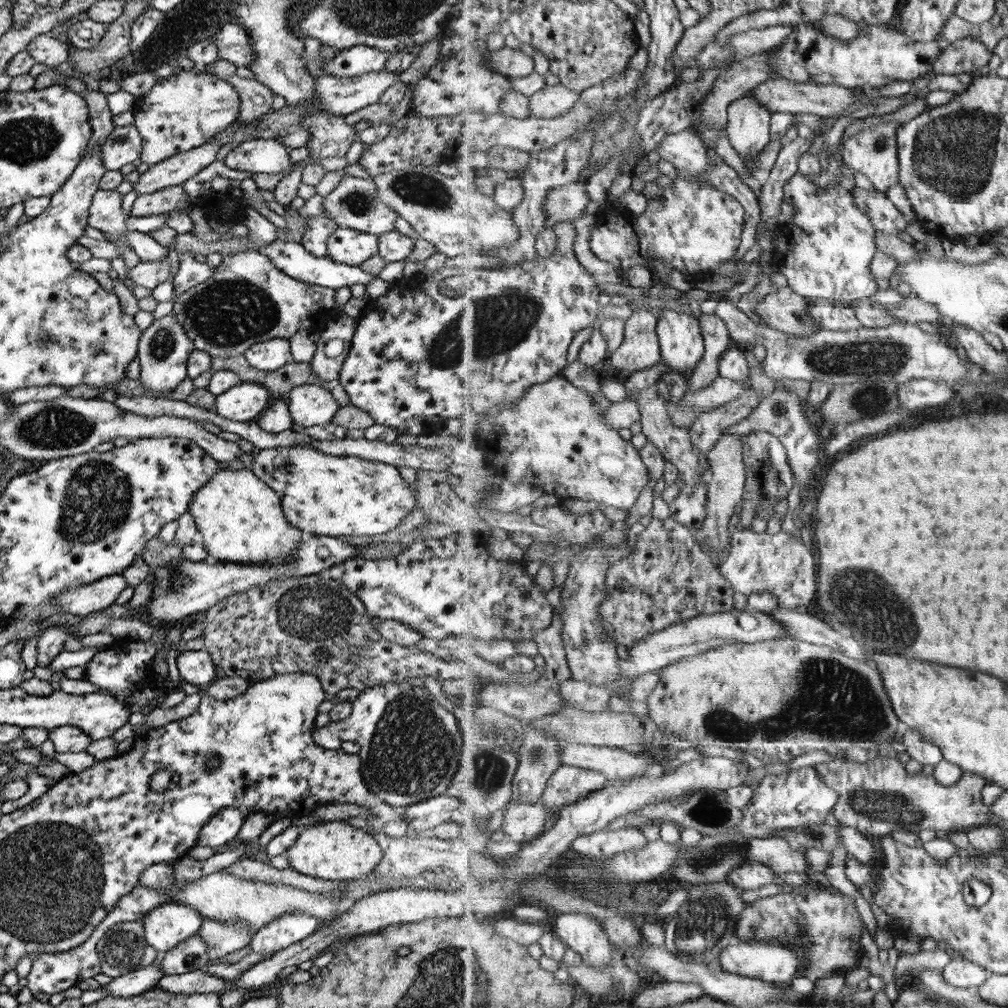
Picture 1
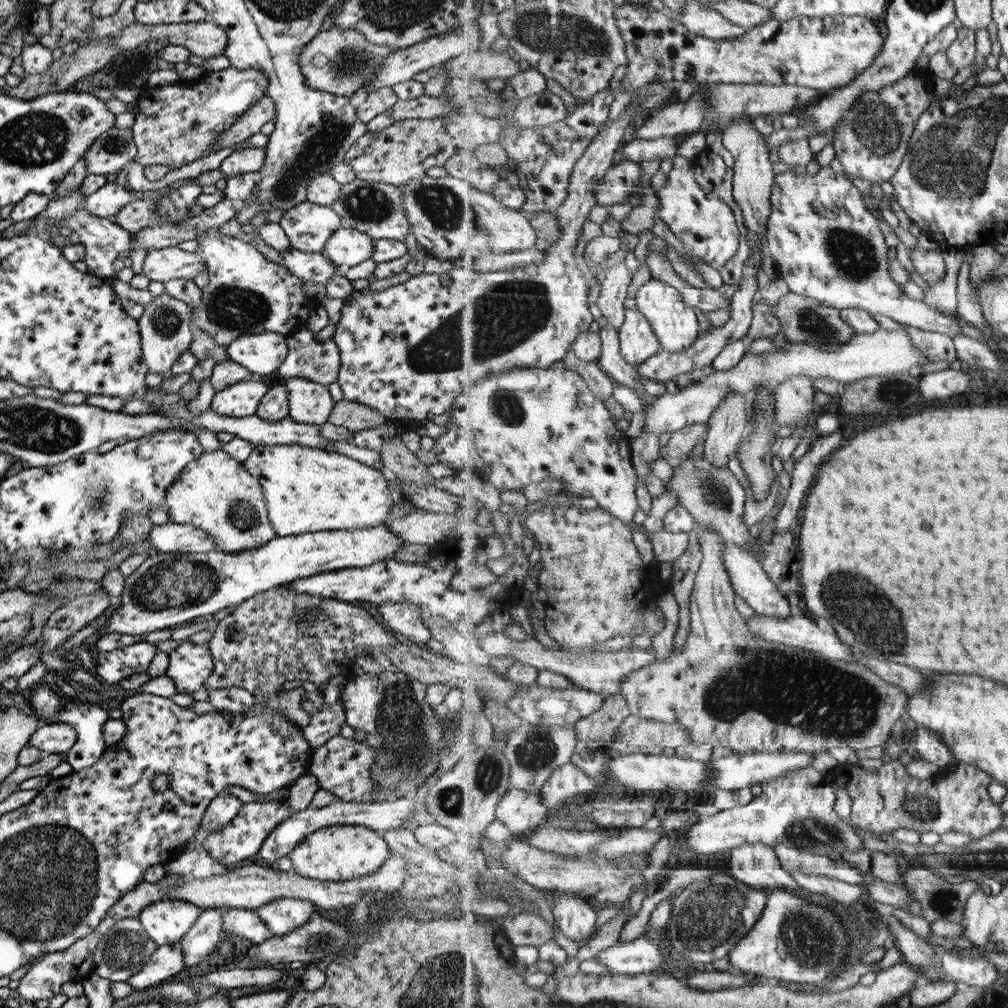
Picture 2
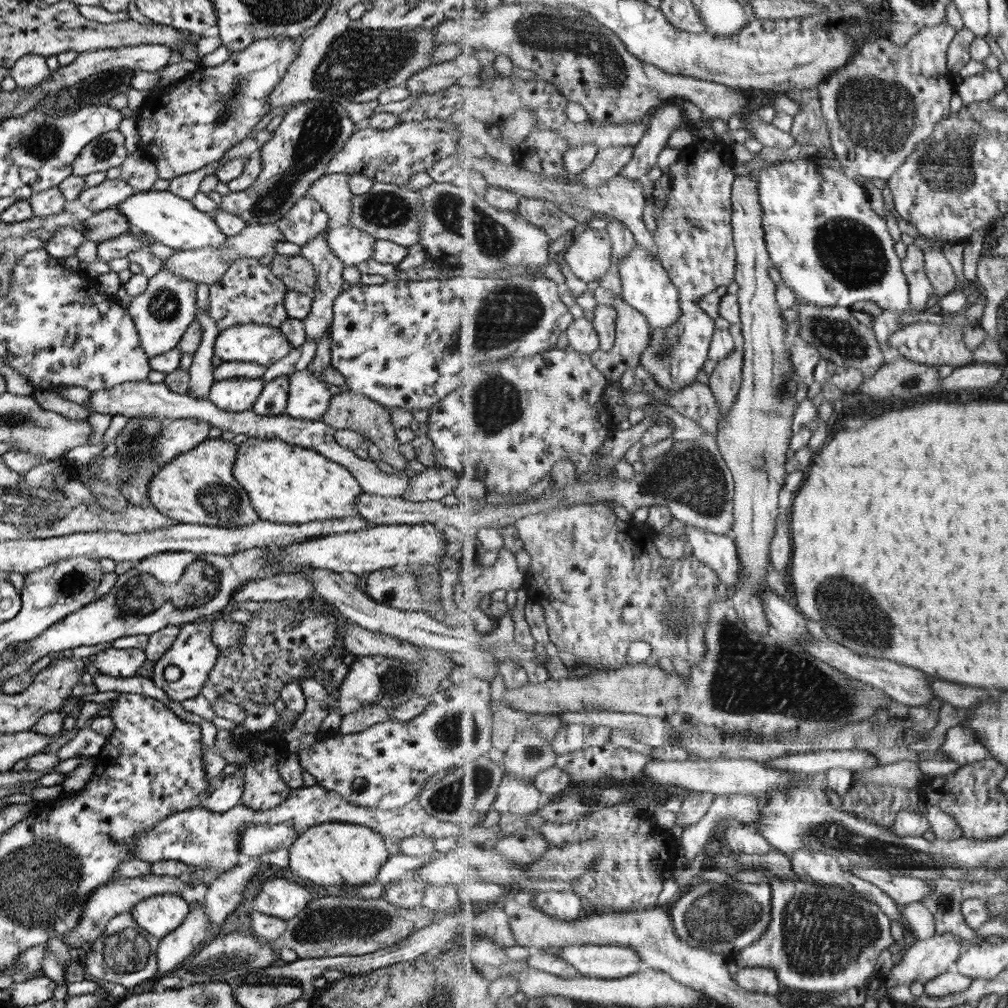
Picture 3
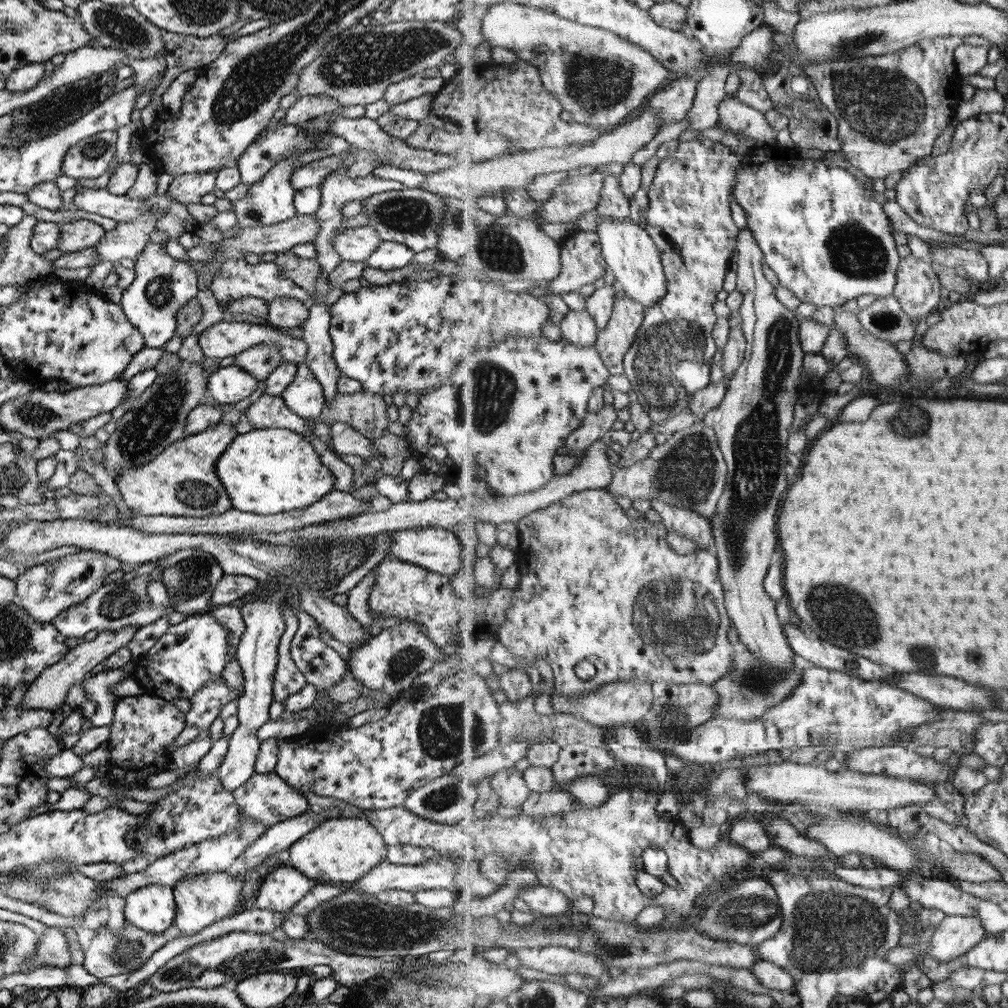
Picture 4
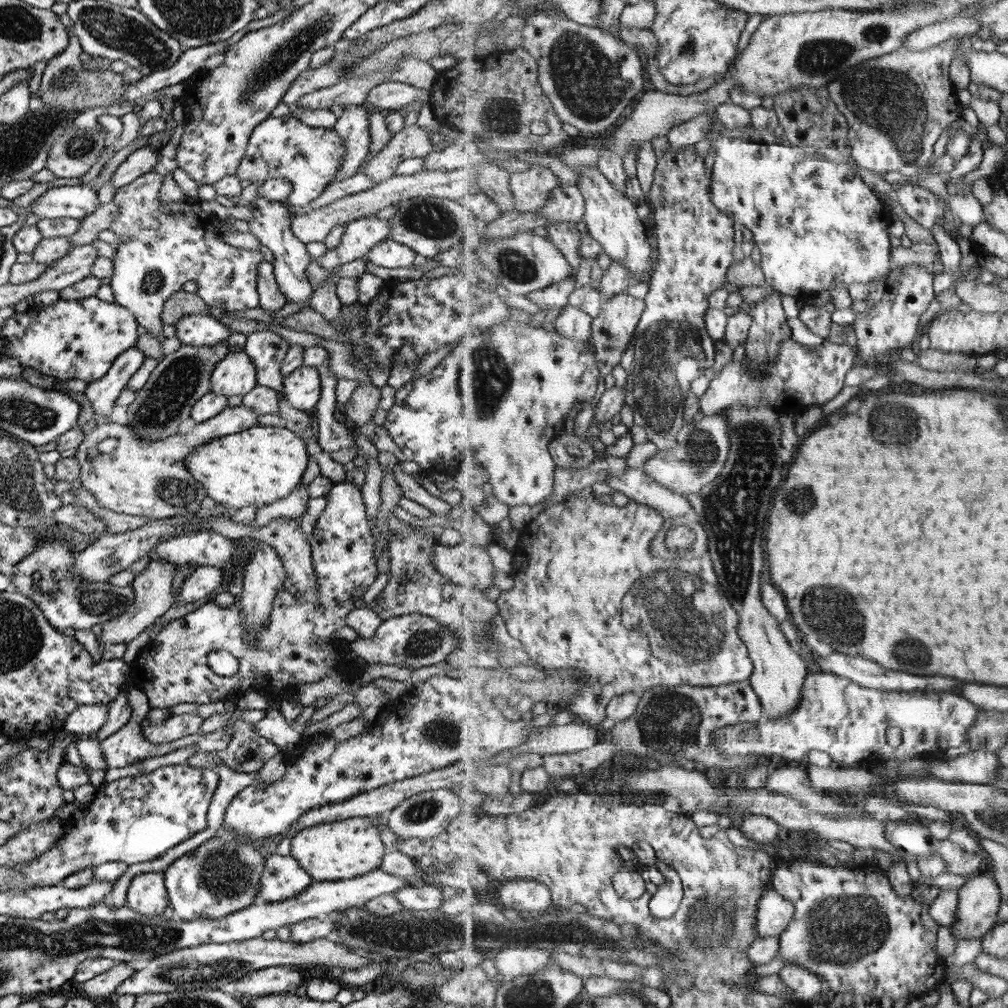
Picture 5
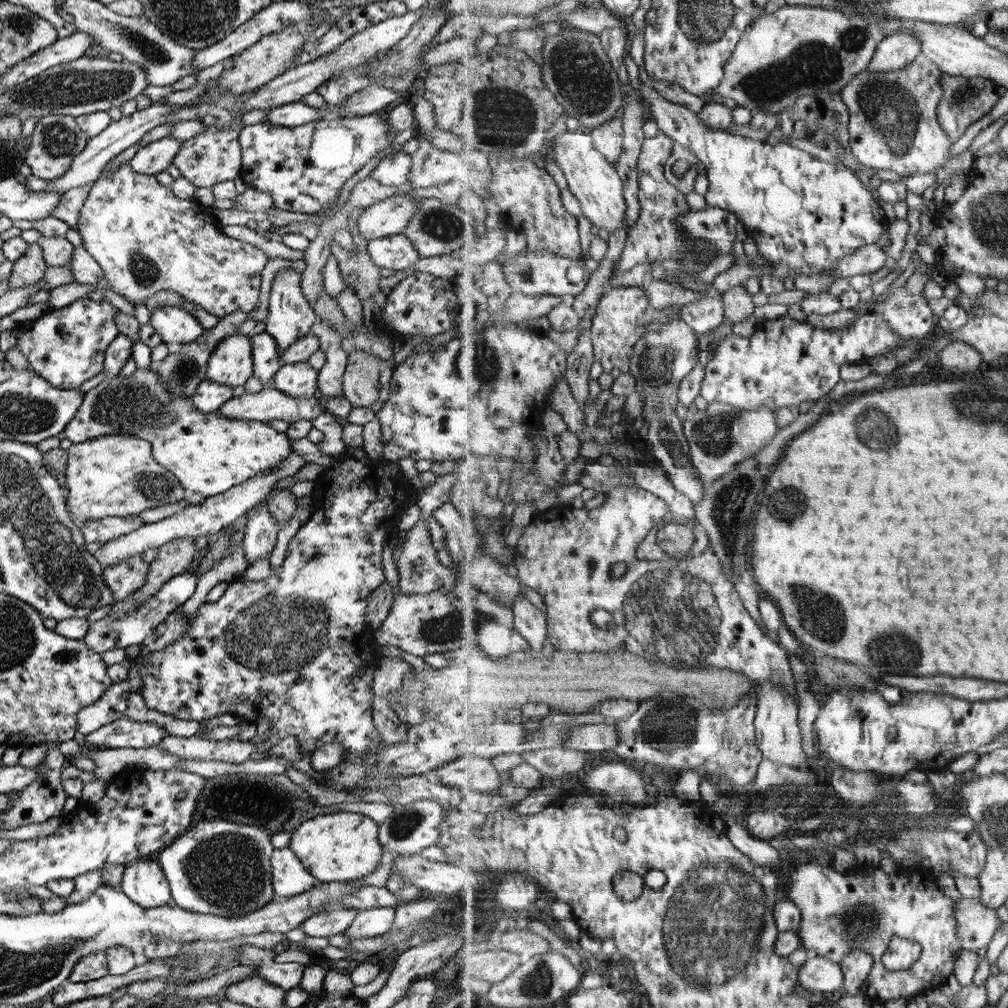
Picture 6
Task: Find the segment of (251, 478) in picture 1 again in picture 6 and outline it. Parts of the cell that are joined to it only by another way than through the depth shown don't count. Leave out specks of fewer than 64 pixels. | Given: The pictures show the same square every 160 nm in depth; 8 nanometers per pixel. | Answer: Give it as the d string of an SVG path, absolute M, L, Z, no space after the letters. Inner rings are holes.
M262 387L254 393L243 393L223 402L217 410L219 416L230 419L254 420L268 423L271 420L312 420L321 415L319 402L315 397L300 399L275 390ZM105 434L70 445L64 476L66 505L77 527L90 520L137 515L151 507L178 503L188 495L171 472L153 460L149 442L126 434Z

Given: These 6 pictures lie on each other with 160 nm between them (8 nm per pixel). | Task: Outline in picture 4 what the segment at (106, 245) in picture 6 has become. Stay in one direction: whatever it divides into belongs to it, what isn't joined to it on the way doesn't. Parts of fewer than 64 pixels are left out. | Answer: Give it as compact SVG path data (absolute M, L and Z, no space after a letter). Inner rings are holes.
M145 244L144 249L141 251L141 254L139 254L139 258L137 258L134 263L133 271L135 272L135 279L131 281L129 286L126 286L122 290L119 304L127 320L142 334L144 346L161 349L163 348L163 344L175 333L176 312L191 297L196 296L196 274L185 262L180 262L168 256L164 246L160 247L159 244ZM227 260L219 266L219 270L215 272L215 276L211 279L210 291L211 294L214 294L219 306L242 298L242 296L252 296L265 301L270 301L272 298L296 298L305 305L308 304L309 298L314 296L299 288L285 276L281 276L277 264L274 264L273 261L251 265L244 260Z

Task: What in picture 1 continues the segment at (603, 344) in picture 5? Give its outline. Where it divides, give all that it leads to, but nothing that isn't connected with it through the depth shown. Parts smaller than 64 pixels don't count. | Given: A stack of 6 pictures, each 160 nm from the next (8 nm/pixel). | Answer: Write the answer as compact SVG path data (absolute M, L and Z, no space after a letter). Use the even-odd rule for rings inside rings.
M642 307L639 311L631 314L626 320L624 343L609 355L608 362L616 372L632 374L645 370L663 360L658 331L656 330L657 325L658 314L654 310Z

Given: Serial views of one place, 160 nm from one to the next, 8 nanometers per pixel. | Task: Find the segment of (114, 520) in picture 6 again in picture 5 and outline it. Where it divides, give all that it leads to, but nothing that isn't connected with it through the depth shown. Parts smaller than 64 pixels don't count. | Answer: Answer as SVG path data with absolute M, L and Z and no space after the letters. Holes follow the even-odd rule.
M73 504L61 505L54 512L54 519L61 525L78 530L81 534L94 534L94 536L105 535L107 525L98 519L91 511L85 507Z

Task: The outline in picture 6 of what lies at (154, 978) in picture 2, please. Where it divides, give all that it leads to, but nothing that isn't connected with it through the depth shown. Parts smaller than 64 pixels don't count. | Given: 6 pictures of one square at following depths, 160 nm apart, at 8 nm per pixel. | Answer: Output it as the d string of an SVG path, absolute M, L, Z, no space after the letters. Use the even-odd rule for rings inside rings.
M224 820L194 823L154 857L169 886L171 903L183 910L235 917L263 907L273 896L270 834L260 826Z

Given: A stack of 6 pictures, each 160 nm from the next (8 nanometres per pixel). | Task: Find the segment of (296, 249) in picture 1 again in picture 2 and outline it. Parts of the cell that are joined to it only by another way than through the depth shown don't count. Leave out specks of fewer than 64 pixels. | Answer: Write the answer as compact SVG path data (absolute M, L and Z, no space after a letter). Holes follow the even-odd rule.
M286 248L279 252L281 265L285 270L299 280L312 280L313 282L324 284L333 276L346 276L347 272L343 268L337 268L323 254L307 253Z

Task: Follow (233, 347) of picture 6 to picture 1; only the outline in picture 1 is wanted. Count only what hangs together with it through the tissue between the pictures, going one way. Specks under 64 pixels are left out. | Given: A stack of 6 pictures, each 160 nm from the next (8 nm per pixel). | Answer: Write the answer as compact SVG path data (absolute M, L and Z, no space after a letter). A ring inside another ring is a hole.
M241 380L214 396L213 410L217 415L235 422L257 420L267 406L269 393L261 385Z

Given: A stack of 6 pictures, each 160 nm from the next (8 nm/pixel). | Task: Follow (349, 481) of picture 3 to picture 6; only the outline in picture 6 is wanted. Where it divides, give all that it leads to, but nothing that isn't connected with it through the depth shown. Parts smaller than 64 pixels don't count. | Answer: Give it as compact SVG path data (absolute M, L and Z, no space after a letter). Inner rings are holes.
M136 368L133 370L133 372L131 372L131 374L129 374L129 376L115 375L115 378L112 378L110 381L106 381L105 379L100 381L95 387L83 393L81 406L79 406L79 409L77 412L75 412L75 416L73 416L73 418L67 422L65 428L62 430L64 438L67 438L67 440L69 440L69 442L72 444L85 442L91 438L97 438L105 434L126 434L127 436L136 436L137 438L142 438L151 445L151 454L153 460L171 472L171 474L176 478L176 480L179 481L179 484L188 494L197 493L203 497L212 497L221 494L227 489L230 489L232 486L243 484L245 480L251 478L253 475L266 473L267 471L274 469L289 454L289 451L293 451L288 443L289 436L284 432L275 431L273 428L269 427L268 423L254 420L230 419L219 416L217 411L209 412L209 414L201 414L201 412L197 412L197 410L193 408L190 398L185 398L181 395L174 395L173 393L170 393L168 388L162 385L159 377L156 376L158 376L158 374L154 373L151 369Z

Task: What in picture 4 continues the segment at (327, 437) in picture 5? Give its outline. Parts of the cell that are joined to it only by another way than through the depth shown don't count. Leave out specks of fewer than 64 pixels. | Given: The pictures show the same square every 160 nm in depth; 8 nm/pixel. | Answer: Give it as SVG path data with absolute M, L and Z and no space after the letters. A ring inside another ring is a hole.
M315 303L308 307L308 317L302 322L301 339L307 345L304 362L315 380L321 385L324 402L329 402L336 395L336 382L340 377L334 358L332 342L328 333L331 315L329 307Z

